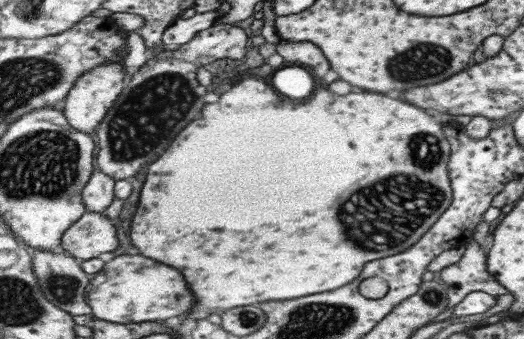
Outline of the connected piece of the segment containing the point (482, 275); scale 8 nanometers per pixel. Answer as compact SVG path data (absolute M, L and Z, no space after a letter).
M474 240L465 244L460 259L440 270L436 279L447 286L447 308L458 304L466 294L474 291L482 291L493 297L507 292L486 270L484 251Z

